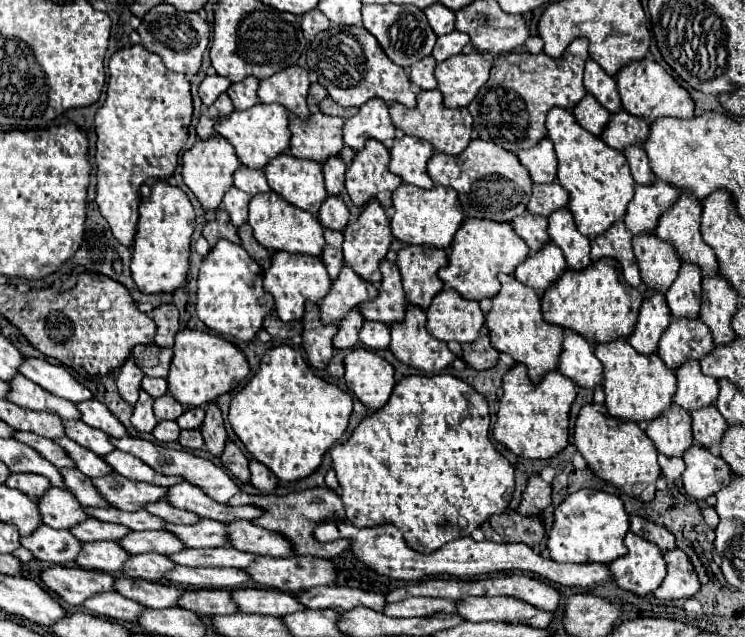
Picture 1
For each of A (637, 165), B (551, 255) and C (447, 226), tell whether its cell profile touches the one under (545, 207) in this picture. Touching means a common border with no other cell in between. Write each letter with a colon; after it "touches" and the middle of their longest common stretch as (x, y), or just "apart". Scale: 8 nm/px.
A: apart
B: apart
C: apart

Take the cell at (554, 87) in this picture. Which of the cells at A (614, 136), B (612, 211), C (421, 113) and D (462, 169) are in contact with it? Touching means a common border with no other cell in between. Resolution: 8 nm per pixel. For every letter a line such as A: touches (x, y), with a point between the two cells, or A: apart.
A: apart
B: touches (548, 113)
C: touches (472, 117)
D: touches (497, 144)

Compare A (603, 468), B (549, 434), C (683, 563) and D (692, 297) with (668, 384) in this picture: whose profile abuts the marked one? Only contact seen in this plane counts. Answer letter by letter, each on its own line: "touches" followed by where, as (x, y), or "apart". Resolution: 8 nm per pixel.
A: touches (617, 418)
B: apart
C: apart
D: apart

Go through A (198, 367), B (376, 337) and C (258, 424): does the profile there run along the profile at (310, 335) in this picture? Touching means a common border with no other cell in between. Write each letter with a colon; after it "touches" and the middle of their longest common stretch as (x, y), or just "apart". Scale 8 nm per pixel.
A: apart
B: apart
C: touches (310, 365)

